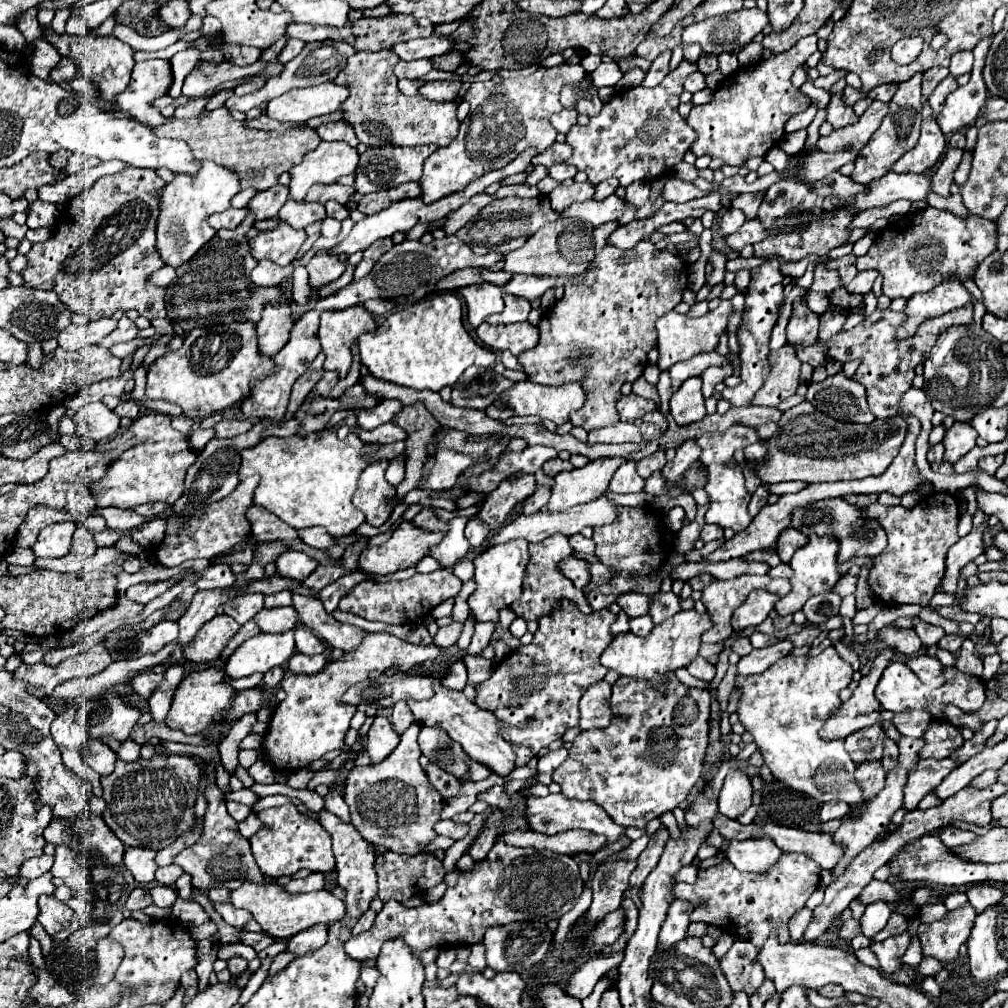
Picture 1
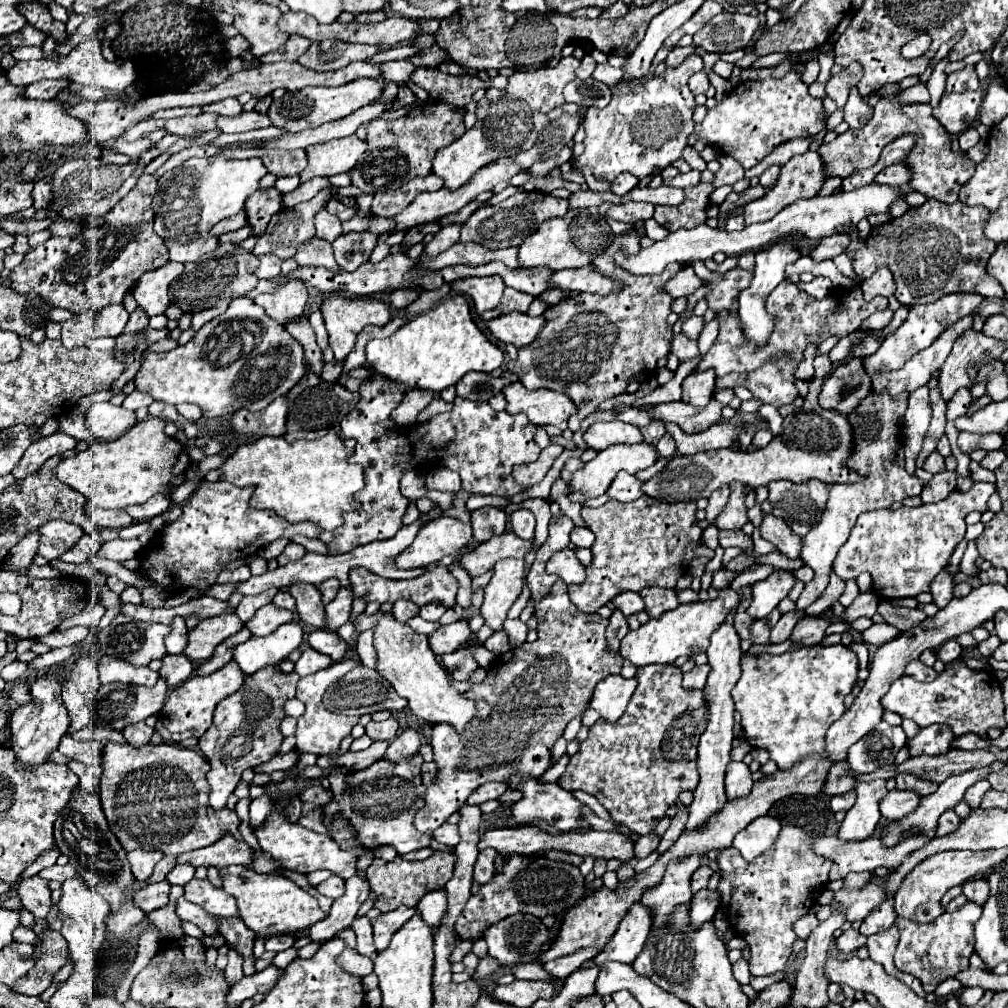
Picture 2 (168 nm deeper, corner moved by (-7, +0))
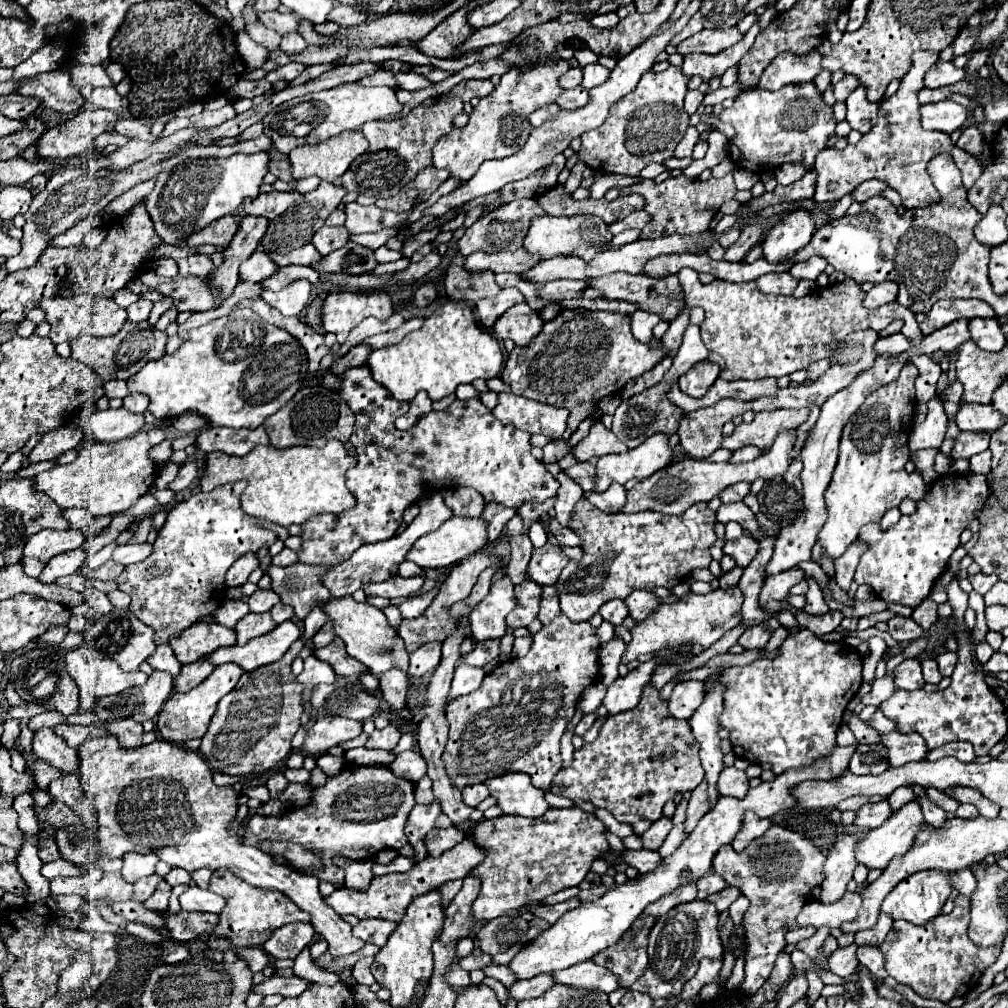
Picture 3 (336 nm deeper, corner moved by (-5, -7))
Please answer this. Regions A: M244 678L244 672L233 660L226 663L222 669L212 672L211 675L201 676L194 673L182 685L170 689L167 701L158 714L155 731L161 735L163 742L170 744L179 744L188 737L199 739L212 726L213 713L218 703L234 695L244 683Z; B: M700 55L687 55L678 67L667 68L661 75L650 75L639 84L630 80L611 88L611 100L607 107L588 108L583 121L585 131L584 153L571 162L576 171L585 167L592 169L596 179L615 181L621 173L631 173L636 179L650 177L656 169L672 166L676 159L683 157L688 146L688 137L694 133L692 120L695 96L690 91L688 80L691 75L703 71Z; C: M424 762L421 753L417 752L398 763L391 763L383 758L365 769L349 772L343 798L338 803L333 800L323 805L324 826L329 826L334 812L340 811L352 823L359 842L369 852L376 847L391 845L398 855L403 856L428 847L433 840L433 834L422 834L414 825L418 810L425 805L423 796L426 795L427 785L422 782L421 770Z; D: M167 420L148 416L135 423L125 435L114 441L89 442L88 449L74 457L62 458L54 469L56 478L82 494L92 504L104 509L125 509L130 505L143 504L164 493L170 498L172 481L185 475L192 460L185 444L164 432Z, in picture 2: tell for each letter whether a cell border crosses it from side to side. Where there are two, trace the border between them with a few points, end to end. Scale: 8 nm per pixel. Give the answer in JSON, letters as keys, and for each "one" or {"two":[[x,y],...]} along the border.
{"A":"one","B":"one","C":"one","D":"one"}

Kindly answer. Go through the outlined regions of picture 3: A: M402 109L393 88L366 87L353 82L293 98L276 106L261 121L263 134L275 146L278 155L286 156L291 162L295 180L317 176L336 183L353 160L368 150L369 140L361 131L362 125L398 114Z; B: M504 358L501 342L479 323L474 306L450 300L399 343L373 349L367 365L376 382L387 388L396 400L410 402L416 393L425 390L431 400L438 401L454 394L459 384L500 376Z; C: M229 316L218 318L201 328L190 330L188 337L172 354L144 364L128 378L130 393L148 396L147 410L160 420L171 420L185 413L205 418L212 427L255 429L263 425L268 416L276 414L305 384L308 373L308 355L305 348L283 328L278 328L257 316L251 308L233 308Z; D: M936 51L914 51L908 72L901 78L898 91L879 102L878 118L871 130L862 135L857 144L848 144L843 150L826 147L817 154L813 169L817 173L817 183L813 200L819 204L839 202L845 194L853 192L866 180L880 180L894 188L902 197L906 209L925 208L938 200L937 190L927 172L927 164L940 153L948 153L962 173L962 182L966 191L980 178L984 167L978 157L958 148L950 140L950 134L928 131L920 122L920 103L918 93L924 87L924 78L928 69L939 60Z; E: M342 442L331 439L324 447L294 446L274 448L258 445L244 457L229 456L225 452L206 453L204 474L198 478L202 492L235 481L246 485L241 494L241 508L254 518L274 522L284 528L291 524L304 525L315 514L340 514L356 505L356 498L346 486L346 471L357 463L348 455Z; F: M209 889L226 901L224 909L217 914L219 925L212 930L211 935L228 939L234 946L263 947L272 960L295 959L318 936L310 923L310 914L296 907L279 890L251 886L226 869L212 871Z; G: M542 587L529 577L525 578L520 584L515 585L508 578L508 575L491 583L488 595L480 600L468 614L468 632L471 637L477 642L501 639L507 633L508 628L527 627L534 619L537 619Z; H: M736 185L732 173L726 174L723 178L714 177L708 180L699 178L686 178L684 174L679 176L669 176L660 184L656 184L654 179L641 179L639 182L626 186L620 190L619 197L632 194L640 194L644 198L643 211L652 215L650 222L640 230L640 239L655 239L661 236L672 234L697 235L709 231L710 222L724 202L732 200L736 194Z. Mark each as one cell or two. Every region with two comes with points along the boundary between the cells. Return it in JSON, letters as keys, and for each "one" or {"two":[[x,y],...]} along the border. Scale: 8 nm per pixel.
{"A":{"two":[[360,129],[346,129],[319,143],[298,145],[286,156]]},"B":"one","C":"one","D":"one","E":"one","F":{"two":[[309,922],[291,921],[281,925],[265,940],[262,944],[263,946]]},"G":{"two":[[515,585],[513,587],[513,594],[516,602],[505,618],[508,627]]},"H":"one"}

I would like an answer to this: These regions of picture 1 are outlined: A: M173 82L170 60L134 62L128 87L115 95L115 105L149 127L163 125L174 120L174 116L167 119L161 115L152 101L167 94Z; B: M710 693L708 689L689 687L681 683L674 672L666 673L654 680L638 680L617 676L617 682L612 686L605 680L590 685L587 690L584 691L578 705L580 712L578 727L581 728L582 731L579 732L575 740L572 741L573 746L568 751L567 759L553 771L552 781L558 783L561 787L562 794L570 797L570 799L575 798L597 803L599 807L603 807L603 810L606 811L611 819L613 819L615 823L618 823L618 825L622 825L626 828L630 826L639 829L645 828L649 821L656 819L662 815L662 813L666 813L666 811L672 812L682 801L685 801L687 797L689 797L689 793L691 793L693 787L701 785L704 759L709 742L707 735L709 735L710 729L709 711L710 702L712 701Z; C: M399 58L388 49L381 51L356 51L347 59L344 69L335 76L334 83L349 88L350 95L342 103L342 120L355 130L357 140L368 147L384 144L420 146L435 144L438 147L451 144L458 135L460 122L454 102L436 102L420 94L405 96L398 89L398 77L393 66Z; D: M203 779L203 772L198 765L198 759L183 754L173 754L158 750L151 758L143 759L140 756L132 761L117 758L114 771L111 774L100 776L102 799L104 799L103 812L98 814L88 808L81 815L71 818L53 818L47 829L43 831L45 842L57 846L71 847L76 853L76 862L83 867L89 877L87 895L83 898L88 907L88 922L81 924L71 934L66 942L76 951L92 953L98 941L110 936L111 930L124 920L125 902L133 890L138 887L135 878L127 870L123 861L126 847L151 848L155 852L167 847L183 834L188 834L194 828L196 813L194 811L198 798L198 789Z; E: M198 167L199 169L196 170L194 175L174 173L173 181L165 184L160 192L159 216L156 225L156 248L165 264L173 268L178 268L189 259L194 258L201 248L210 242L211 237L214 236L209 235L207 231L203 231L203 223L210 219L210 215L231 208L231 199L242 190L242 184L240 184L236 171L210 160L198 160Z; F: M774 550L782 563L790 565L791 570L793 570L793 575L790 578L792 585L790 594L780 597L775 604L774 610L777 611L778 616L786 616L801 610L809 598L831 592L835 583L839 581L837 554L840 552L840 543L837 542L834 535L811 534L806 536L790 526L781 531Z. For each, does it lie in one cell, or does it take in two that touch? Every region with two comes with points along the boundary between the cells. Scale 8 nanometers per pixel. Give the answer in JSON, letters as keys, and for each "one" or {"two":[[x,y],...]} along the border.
{"A":"one","B":{"two":[[612,686],[609,700],[609,708],[611,710],[609,723],[603,728],[582,730]]},"C":"one","D":{"two":[[100,814],[106,826],[126,846]]},"E":"one","F":{"two":[[808,536],[804,545],[788,560],[788,563]]}}

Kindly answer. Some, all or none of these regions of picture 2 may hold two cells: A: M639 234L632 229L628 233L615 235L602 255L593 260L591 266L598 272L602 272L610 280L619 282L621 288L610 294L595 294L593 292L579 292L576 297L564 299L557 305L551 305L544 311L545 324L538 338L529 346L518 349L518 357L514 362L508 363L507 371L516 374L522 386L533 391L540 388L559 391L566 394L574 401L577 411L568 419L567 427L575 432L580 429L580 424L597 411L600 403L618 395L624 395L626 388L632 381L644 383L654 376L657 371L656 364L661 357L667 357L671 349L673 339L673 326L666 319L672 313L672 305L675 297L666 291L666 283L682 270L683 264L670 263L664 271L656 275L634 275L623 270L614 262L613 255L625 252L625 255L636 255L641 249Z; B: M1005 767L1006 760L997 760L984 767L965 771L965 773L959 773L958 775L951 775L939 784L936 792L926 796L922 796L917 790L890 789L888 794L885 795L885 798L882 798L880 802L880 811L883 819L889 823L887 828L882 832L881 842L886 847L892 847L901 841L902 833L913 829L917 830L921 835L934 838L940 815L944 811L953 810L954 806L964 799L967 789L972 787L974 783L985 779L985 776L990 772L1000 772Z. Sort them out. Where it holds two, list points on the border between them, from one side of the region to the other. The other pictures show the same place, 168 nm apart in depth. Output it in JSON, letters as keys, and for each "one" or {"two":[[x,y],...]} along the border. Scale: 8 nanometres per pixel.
{"A":"one","B":{"two":[[923,796],[911,813],[889,823]]}}

